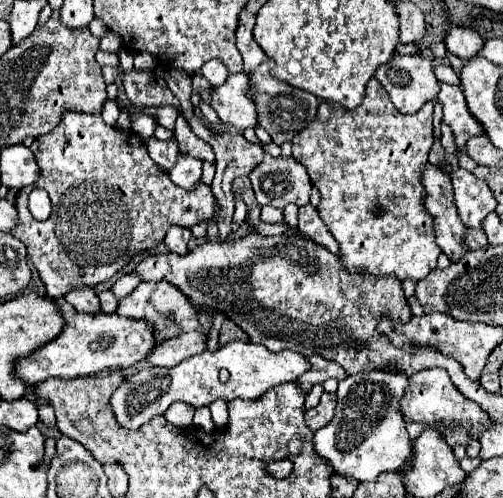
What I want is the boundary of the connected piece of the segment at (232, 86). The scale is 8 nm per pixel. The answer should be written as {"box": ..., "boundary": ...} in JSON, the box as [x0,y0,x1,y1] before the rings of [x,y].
{"box":[212,73,258,131],"boundary":[[[246,73],[230,75],[228,81],[220,85],[212,95],[212,107],[226,125],[232,125],[240,131],[248,127],[258,127],[256,103]]]}

